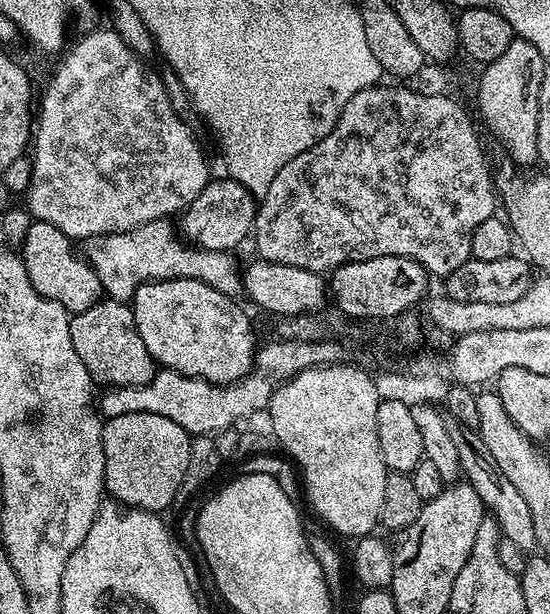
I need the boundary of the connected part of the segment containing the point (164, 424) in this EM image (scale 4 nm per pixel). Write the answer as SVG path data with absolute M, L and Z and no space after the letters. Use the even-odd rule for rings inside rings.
M124 413L118 417L110 417L104 422L101 434L105 456L105 488L108 496L122 506L146 509L148 513L160 514L161 509L168 510L175 499L175 493L183 483L188 460L191 459L191 434L179 427L179 423L171 423L171 419L163 419L163 415L150 413Z

